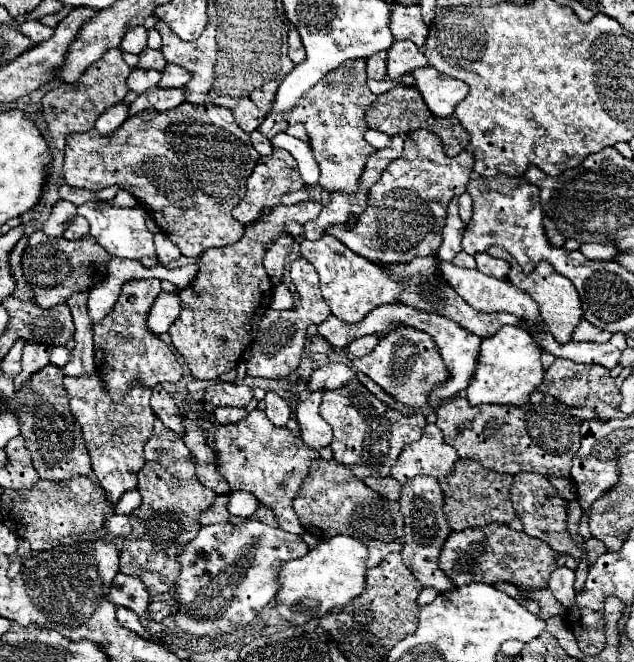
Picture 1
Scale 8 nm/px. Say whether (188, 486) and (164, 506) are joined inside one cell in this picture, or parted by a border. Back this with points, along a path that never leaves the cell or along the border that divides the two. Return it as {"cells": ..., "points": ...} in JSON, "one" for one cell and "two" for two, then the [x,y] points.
{"cells":"one","points":[[176,497]]}

